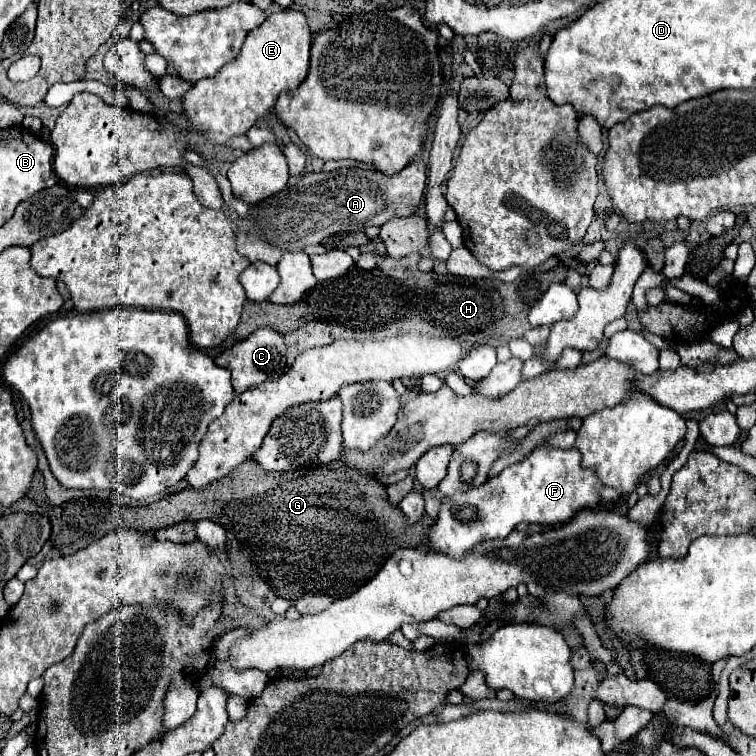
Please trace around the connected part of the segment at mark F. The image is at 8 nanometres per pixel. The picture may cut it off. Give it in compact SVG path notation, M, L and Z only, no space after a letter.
M538 446L522 462L504 468L484 484L468 492L444 496L438 518L428 528L426 546L432 552L462 560L476 544L492 538L506 538L520 522L538 522L542 526L566 524L576 512L598 506L602 486L594 470L580 466L580 452L576 448L554 450L550 446Z

